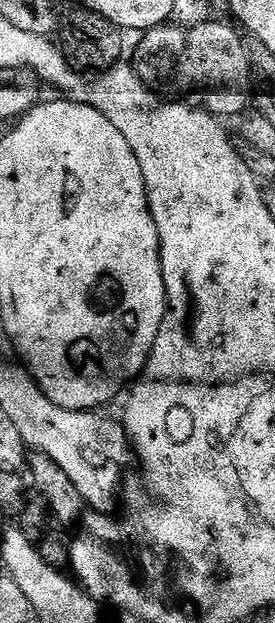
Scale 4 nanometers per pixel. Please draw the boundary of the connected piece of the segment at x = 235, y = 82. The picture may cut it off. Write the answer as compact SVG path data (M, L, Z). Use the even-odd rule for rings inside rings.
M215 20L189 27L179 24L155 26L136 46L136 75L151 90L164 96L188 96L184 94L212 86L212 94L206 95L203 102L211 113L243 115L250 106L250 50L240 39L241 31L232 26Z

